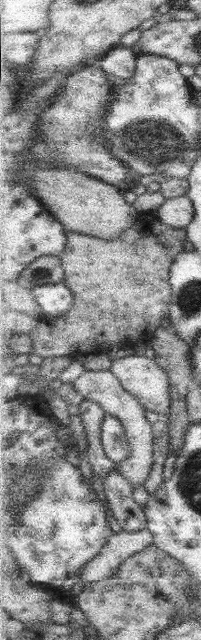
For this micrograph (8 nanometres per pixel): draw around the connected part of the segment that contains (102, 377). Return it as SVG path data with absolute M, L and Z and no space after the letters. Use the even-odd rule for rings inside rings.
M86 371L72 382L76 391L85 400L93 400L100 403L109 415L120 419L125 426L126 434L131 446L129 459L117 464L117 468L132 483L137 485L145 483L151 469L153 469L153 427L151 421L147 419L146 407L130 392L123 388L117 376L108 371Z

